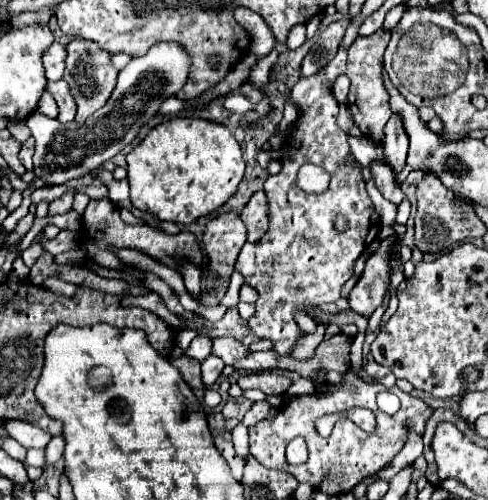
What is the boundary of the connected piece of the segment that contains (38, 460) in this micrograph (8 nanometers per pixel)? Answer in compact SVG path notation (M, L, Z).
M29 449L24 464L34 467L44 466L45 449Z

